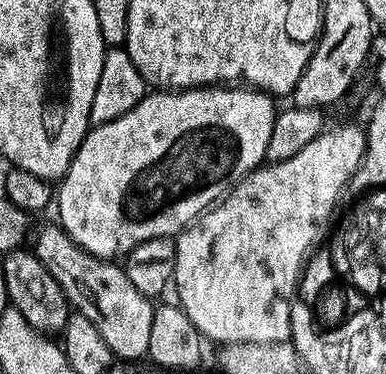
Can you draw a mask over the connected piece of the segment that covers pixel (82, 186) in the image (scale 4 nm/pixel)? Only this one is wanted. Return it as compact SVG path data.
M203 87L201 89L179 89L177 91L150 91L136 107L132 107L124 115L107 121L102 125L94 125L80 143L65 177L61 178L56 189L56 209L58 205L57 224L77 243L81 249L103 259L122 259L144 239L157 237L174 237L187 225L202 216L219 199L226 196L247 173L259 168L266 161L268 138L272 136L272 123L276 116L275 98L253 87Z

